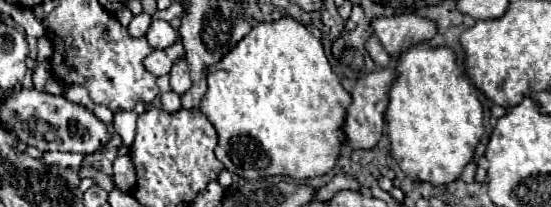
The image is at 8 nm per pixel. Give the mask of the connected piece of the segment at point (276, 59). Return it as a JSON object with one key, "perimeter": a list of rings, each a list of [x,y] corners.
{"perimeter":[[[287,16],[255,24],[227,56],[209,68],[207,86],[209,90],[201,100],[201,112],[217,130],[219,142],[215,156],[231,174],[247,180],[275,174],[301,180],[323,176],[335,166],[345,144],[341,126],[351,96],[331,70],[323,44],[297,20]]]}

